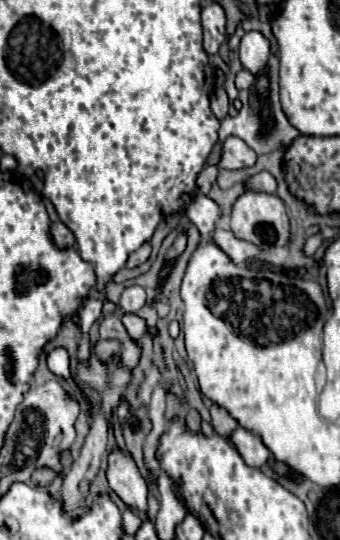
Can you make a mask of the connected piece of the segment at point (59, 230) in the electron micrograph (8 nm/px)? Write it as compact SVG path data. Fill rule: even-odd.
M60 220L52 224L50 232L52 232L52 238L54 238L56 246L60 246L60 248L66 248L66 246L74 246L74 242L76 242L76 238L74 238L72 230L68 230L68 226L64 226Z

